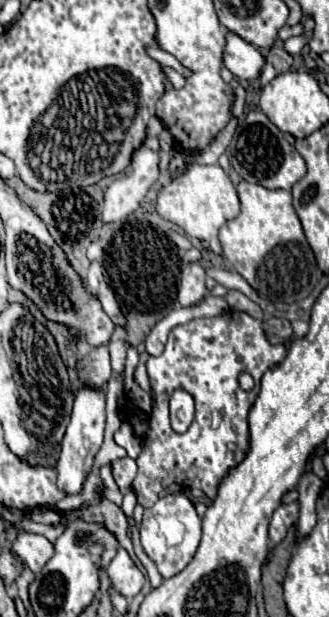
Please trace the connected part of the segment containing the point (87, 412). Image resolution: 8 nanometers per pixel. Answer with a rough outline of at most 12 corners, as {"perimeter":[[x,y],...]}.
{"perimeter":[[84,384],[60,442],[58,488],[80,492],[104,440],[106,396]]}

